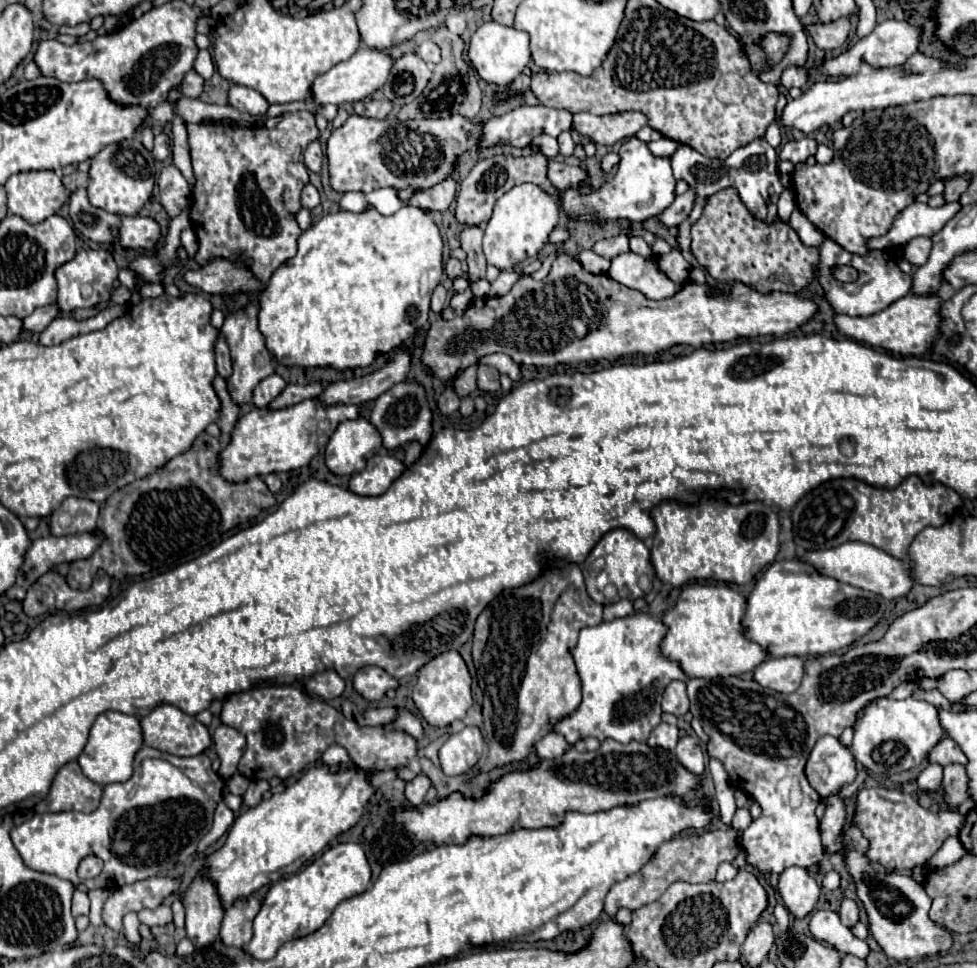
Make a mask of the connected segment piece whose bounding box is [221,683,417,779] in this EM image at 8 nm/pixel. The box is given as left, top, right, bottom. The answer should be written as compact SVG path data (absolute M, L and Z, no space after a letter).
M267 683L229 695L223 701L221 721L247 737L247 749L239 761L239 773L247 779L297 777L305 767L315 765L333 743L345 747L351 763L365 773L405 767L417 755L417 741L411 735L393 729L393 723L363 727L353 719L345 719L343 713L327 702L311 697L293 685Z

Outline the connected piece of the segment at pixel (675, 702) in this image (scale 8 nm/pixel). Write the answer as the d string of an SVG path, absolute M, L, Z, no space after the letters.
M671 681L663 693L663 711L673 713L677 717L683 717L689 711L689 697L685 693L683 681Z

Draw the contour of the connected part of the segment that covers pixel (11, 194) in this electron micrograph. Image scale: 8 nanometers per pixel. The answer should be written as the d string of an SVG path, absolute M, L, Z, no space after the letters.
M27 171L11 175L5 183L9 209L27 223L41 223L67 201L61 177L55 171Z

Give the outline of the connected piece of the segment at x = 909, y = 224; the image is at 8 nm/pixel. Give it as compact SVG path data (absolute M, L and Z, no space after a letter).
M911 203L907 209L903 209L903 213L899 213L885 235L869 239L869 249L903 247L913 237L933 237L949 219L955 217L959 209L959 203L945 203L935 209L927 203Z

